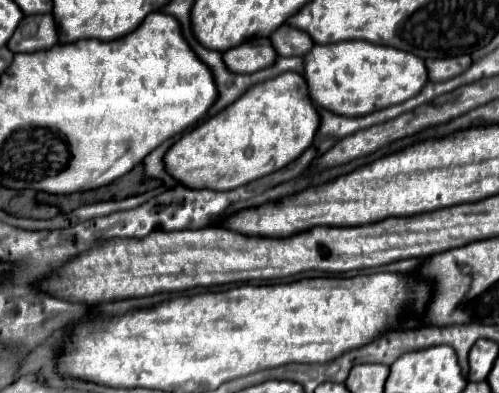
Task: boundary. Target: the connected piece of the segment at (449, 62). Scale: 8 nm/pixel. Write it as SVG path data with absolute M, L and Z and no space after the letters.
M464 54L462 58L436 58L436 60L426 60L426 70L428 70L428 80L430 82L446 82L466 70L470 66L472 58Z

